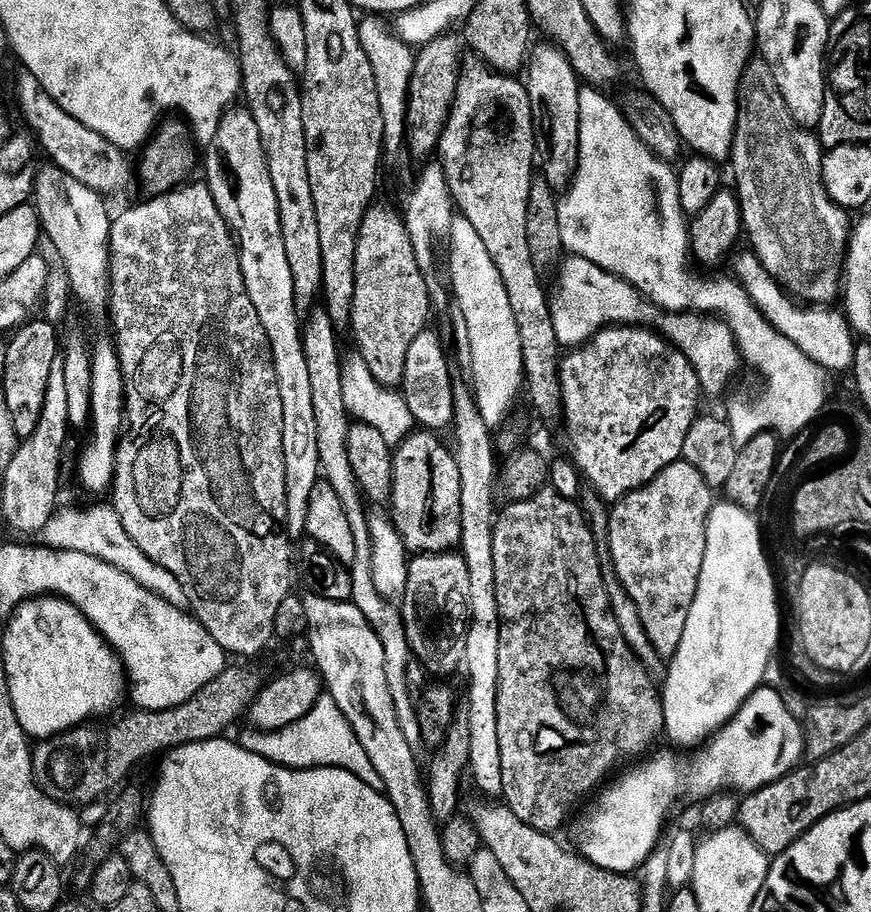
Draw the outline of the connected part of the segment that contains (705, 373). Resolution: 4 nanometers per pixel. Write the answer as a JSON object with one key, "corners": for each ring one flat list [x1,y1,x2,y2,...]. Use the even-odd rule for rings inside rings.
{"corners":[[569,255,567,259,565,259,563,263,559,265,558,271,560,271,560,277,558,277,556,280,556,289,554,289,553,292,551,289,550,307,552,309,552,322,554,324,554,330,556,331,556,339,561,345,563,345,565,349,571,350,591,340,592,337,595,336,601,328,606,328,609,326,655,326,662,333,664,339,667,340,668,343,672,345,672,347,680,349,680,351,684,353,685,358,691,362,692,369,696,371,696,376,700,380,701,393,708,395,709,392,709,394,712,396,722,395,723,392,727,390,728,383,730,383,731,380,735,378,736,371,739,370,740,366,742,367,742,359,740,351,736,347,735,336,723,319,713,318,711,315,708,314,681,314,679,312,673,312,671,310,661,310,657,308,651,300,647,300,647,298,642,293,640,293,640,291,637,290,634,285,626,283,626,281,622,278,618,278,614,274,610,274,609,272,607,272,606,270,602,270,598,266,594,266,594,262,590,262,587,256]]}

